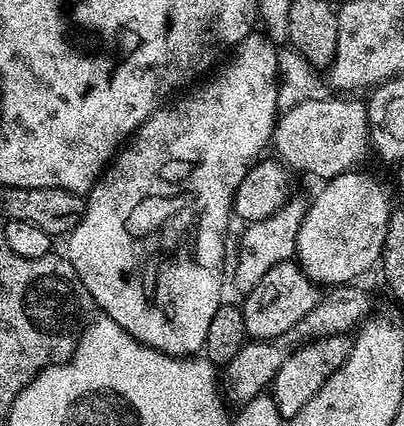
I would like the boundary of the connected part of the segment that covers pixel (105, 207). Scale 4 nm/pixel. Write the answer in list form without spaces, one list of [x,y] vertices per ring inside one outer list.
[[[254,31],[249,33],[239,42],[232,56],[212,76],[202,80],[196,87],[182,92],[180,96],[173,99],[178,99],[178,101],[173,101],[170,105],[168,103],[162,104],[156,109],[133,132],[133,136],[117,150],[116,157],[106,165],[105,172],[93,184],[92,189],[85,197],[85,210],[79,219],[79,223],[67,235],[67,242],[69,241],[67,259],[71,263],[71,267],[75,267],[75,275],[79,275],[83,287],[87,287],[94,306],[104,316],[109,317],[115,323],[119,323],[119,327],[123,327],[123,331],[127,331],[127,335],[131,335],[136,341],[151,347],[155,351],[167,354],[168,357],[192,357],[200,354],[205,347],[207,326],[211,323],[211,318],[215,316],[217,308],[223,303],[221,280],[224,277],[226,280],[227,277],[227,260],[225,258],[227,241],[224,241],[224,237],[225,228],[228,227],[229,219],[231,220],[231,214],[234,212],[233,197],[236,194],[236,188],[239,187],[239,183],[243,182],[243,177],[247,175],[250,166],[265,153],[263,151],[270,144],[273,127],[277,124],[279,116],[276,103],[278,52],[278,46],[270,41],[264,32]]]

